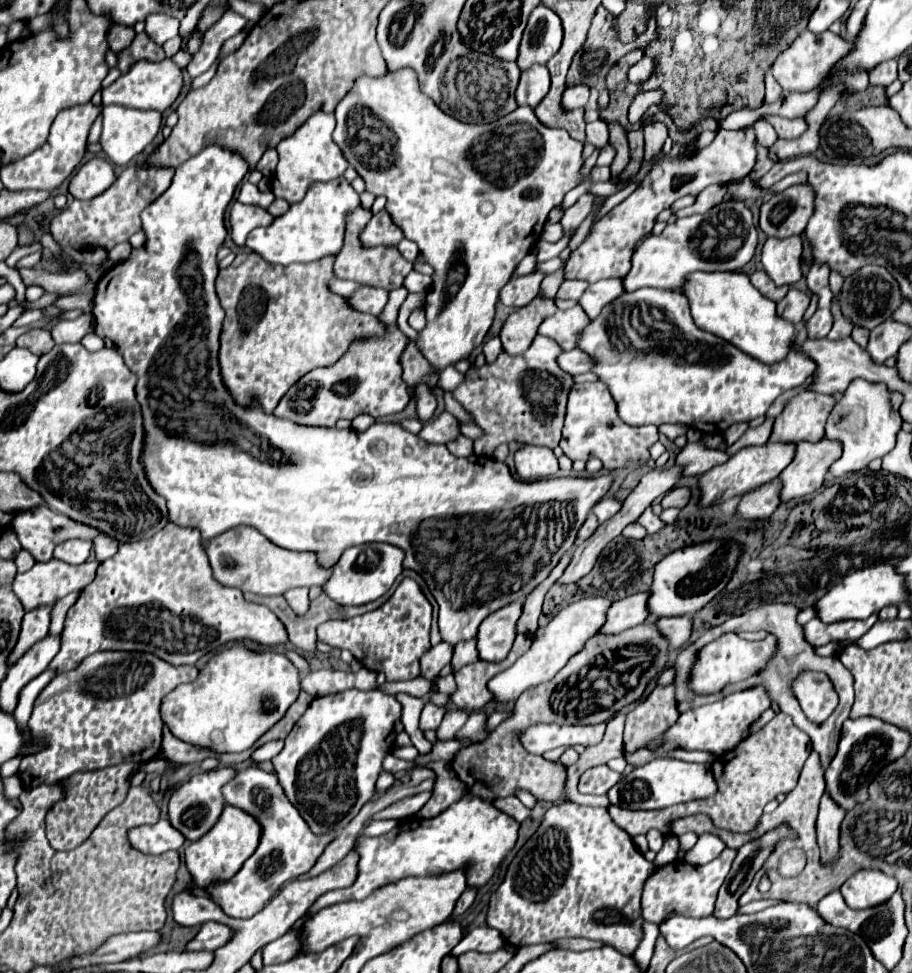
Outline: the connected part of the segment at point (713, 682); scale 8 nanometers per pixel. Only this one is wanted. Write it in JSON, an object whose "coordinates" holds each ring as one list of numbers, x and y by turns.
{"coordinates":[[721,633,715,641,701,647,693,659,691,671,689,671,689,689,695,695,713,695,725,689,731,683,745,681,759,671,763,671,777,653,777,637,767,635,761,641,745,641,737,633]]}

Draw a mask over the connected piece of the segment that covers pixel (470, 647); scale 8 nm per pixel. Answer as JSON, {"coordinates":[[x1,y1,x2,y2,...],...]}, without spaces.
{"coordinates":[[471,639,469,643,457,643,457,647,453,649,453,661,451,661,451,667,453,667,453,673,459,671,461,667,469,665,477,661,477,647,475,647,475,639]]}

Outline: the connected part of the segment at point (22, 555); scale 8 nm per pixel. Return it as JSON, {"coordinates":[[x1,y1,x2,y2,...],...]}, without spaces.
{"coordinates":[[21,549,19,555,15,557,15,563,17,563,17,571,19,571,19,573,25,573,25,571,31,569,31,565,35,565,35,559,33,559,33,555,31,555,29,551]]}

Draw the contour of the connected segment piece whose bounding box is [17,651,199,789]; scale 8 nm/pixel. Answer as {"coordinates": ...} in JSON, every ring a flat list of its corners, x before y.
{"coordinates":[[99,651,89,655,77,669,59,673,37,697,29,729,43,743,43,749,21,761,17,777,23,781,25,789,35,789,39,783,57,783,81,769,105,769,109,765,123,763,127,759,137,763,147,763,161,753,163,743,163,719,161,701,181,683,191,683,199,677,195,665,175,667,165,663,153,653,139,651]]}

